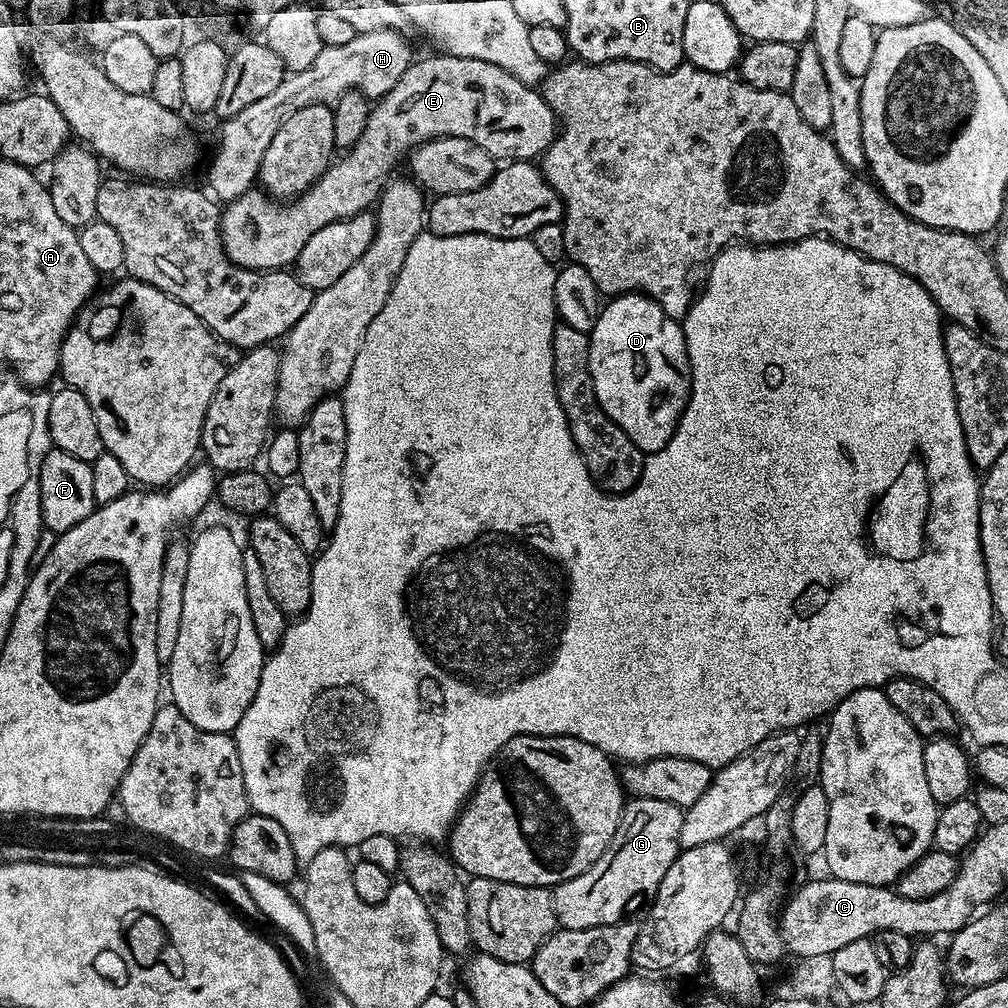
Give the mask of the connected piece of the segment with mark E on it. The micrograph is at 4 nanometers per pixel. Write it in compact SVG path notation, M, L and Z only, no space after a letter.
M435 54L436 56L428 56L425 60L417 59L406 70L406 74L402 74L402 78L398 78L398 82L394 82L394 90L390 90L385 96L379 97L371 105L366 128L362 130L362 134L354 146L350 146L343 154L337 155L324 173L301 195L287 202L277 202L273 197L269 196L263 190L250 190L246 194L239 196L237 200L227 201L223 205L220 214L220 241L226 250L226 254L230 258L232 264L237 264L243 268L250 268L253 272L271 272L273 270L284 270L289 266L295 265L298 254L302 254L302 246L306 246L306 242L310 242L310 237L318 234L318 230L322 230L322 226L330 226L330 222L335 220L345 220L351 216L357 216L360 212L369 211L380 199L380 192L384 189L384 185L388 183L393 175L392 170L400 159L407 157L409 153L425 144L428 140L436 140L440 136L457 136L458 138L466 138L470 142L474 142L478 146L482 146L482 150L486 150L500 162L515 162L518 160L535 161L544 155L544 151L554 142L558 131L558 121L552 112L552 108L545 102L543 95L535 87L523 84L518 78L514 78L514 74L510 74L506 70L502 70L498 66L494 66L490 62L482 62L474 58L458 58L457 56L449 56L447 54Z

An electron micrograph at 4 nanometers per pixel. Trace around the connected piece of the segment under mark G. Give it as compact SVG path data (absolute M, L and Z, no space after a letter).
M658 798L629 799L624 805L618 830L602 858L598 858L598 862L594 862L582 874L551 889L557 925L570 930L586 930L594 926L621 924L624 920L639 921L651 908L652 900L658 894L658 886L662 886L662 878L666 878L666 870L670 870L682 851L680 835L684 813L685 809L670 802L658 802Z

